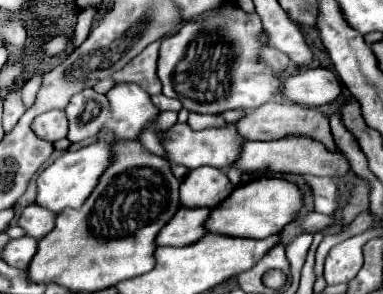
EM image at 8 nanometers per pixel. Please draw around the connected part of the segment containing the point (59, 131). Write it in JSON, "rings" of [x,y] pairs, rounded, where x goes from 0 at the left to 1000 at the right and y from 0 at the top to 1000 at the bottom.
{"rings":[[[133,371],[133,378],[117,378],[107,391],[97,391],[81,418],[81,439],[86,452],[102,466],[102,473],[117,473],[117,480],[154,480],[154,473],[170,473],[175,459],[175,398],[170,398],[170,378],[159,371]]]}

